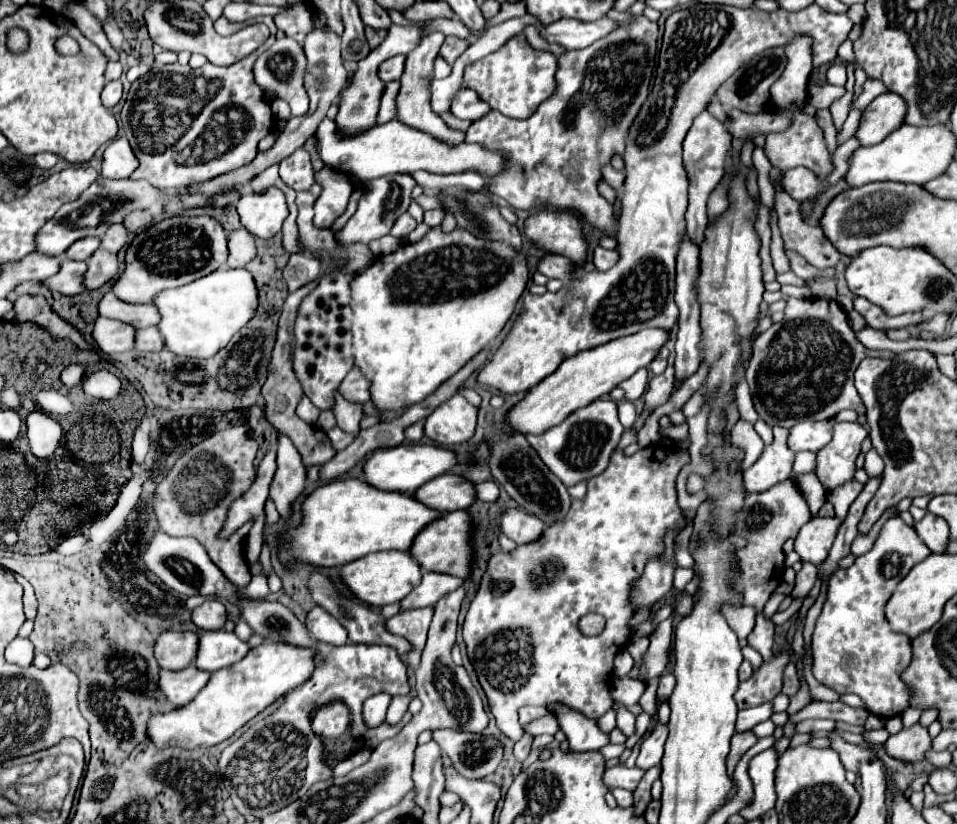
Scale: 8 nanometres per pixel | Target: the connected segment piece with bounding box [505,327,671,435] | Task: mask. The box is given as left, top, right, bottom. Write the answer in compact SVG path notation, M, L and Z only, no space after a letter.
M653 327L653 329L643 329L635 335L625 335L625 337L613 339L605 345L581 351L579 355L565 359L555 373L551 373L547 379L537 383L507 413L507 417L505 417L507 425L515 427L521 433L533 433L533 435L539 435L539 433L547 431L549 427L559 425L567 415L571 415L579 407L585 407L585 405L593 403L595 399L611 393L621 381L629 379L635 371L649 367L649 363L659 355L661 347L665 347L669 339L671 339L669 331Z

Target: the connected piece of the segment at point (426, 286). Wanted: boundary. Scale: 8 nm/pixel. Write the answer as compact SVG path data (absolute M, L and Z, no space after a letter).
M433 227L419 243L407 243L395 253L381 255L365 273L351 279L353 309L353 359L369 379L375 409L397 411L411 407L437 391L455 371L471 361L509 321L515 303L527 285L527 263L511 247L483 241L469 231L455 229L451 235Z

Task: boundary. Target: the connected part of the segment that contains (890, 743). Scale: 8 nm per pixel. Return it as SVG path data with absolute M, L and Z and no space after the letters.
M919 723L911 729L901 729L897 735L891 735L885 743L887 755L905 763L917 763L925 759L925 753L931 749L931 737L925 727Z

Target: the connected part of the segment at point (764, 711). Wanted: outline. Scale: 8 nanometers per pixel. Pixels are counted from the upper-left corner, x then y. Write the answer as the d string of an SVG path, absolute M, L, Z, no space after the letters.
M763 703L759 707L751 707L751 709L741 709L739 717L737 717L737 731L749 731L753 729L757 723L767 721L771 717L771 703Z

